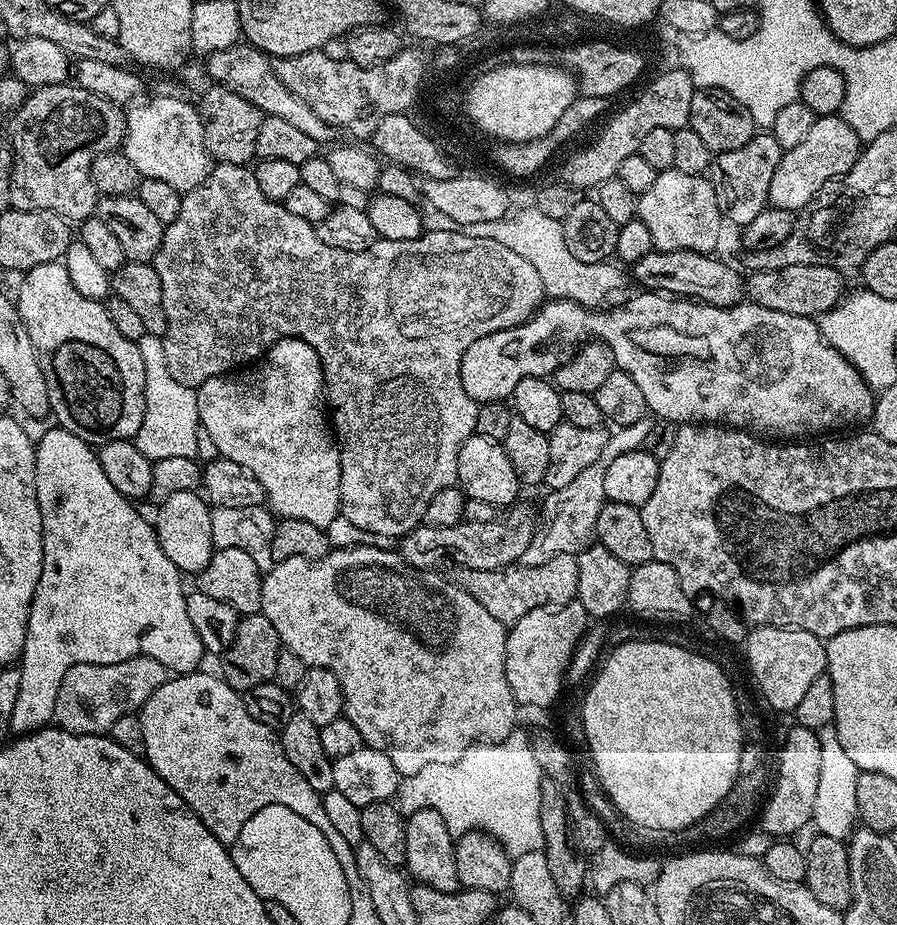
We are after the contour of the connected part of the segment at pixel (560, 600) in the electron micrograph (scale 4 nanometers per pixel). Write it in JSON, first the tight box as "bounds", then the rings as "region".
{"bounds":[455,554,578,626],"region":[[[570,554],[555,556],[538,566],[517,562],[507,568],[494,570],[474,570],[460,566],[455,571],[455,584],[466,590],[470,598],[477,600],[492,617],[498,618],[498,622],[505,626],[518,623],[535,608],[568,604],[576,599],[578,590],[578,562],[576,556]]]}

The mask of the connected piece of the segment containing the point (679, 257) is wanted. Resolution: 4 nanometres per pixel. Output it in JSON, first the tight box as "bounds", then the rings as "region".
{"bounds":[630,250,745,308],"region":[[[654,250],[637,264],[631,265],[630,276],[631,279],[633,276],[641,284],[639,287],[644,290],[667,294],[673,298],[687,298],[719,308],[733,308],[745,299],[745,277],[740,277],[739,267],[731,268],[726,261],[715,260],[716,258],[715,255],[703,252]]]}

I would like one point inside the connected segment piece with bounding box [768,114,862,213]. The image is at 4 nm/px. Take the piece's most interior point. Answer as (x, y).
(830, 147)

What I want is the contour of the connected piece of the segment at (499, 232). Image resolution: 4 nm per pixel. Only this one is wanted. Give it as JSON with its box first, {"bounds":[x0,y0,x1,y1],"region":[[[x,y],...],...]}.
{"bounds":[462,206,626,309],"region":[[[528,206],[521,212],[514,212],[494,222],[474,222],[463,225],[462,231],[470,238],[490,238],[494,242],[502,242],[502,246],[514,250],[514,254],[526,258],[526,262],[530,262],[530,266],[538,270],[538,278],[542,278],[542,286],[549,297],[573,300],[584,308],[599,309],[603,305],[600,303],[607,296],[614,295],[623,286],[624,276],[626,280],[623,267],[612,262],[603,264],[581,262],[580,259],[574,258],[574,254],[570,254],[570,246],[566,246],[564,225],[561,221],[546,218],[546,214],[542,214],[534,206]]]}

